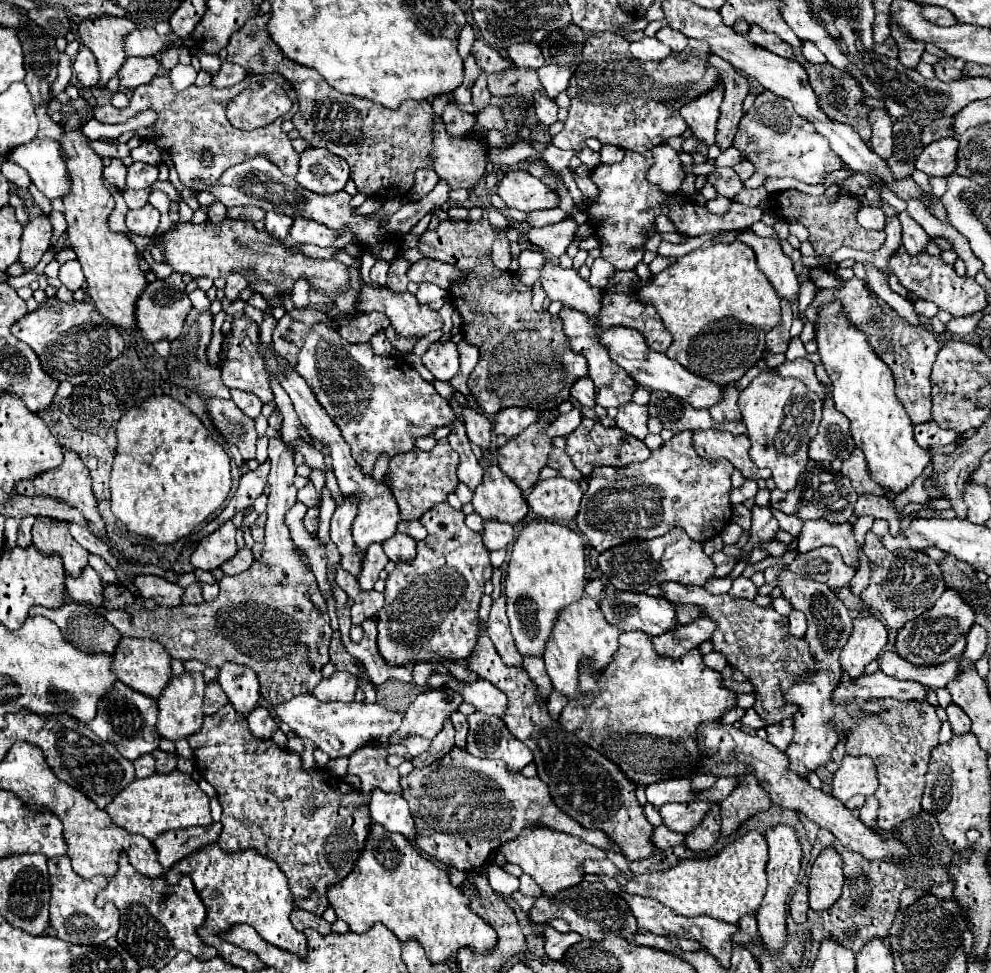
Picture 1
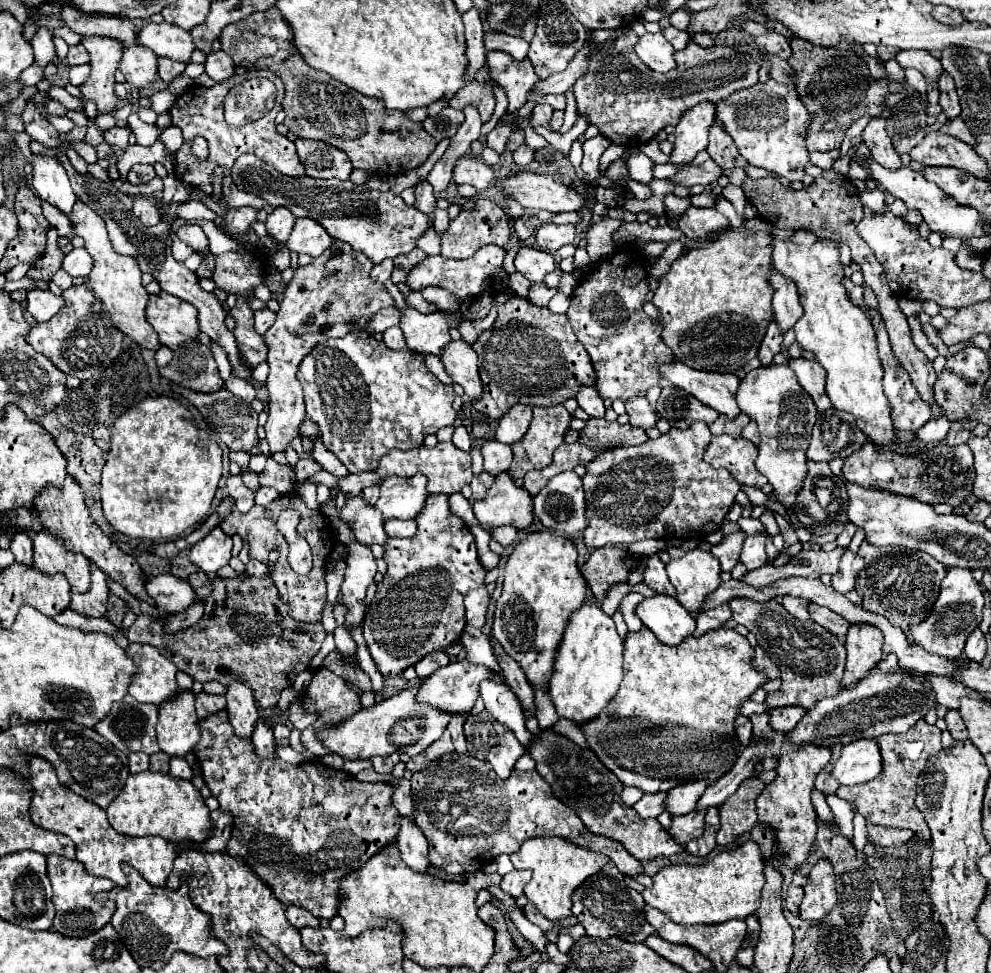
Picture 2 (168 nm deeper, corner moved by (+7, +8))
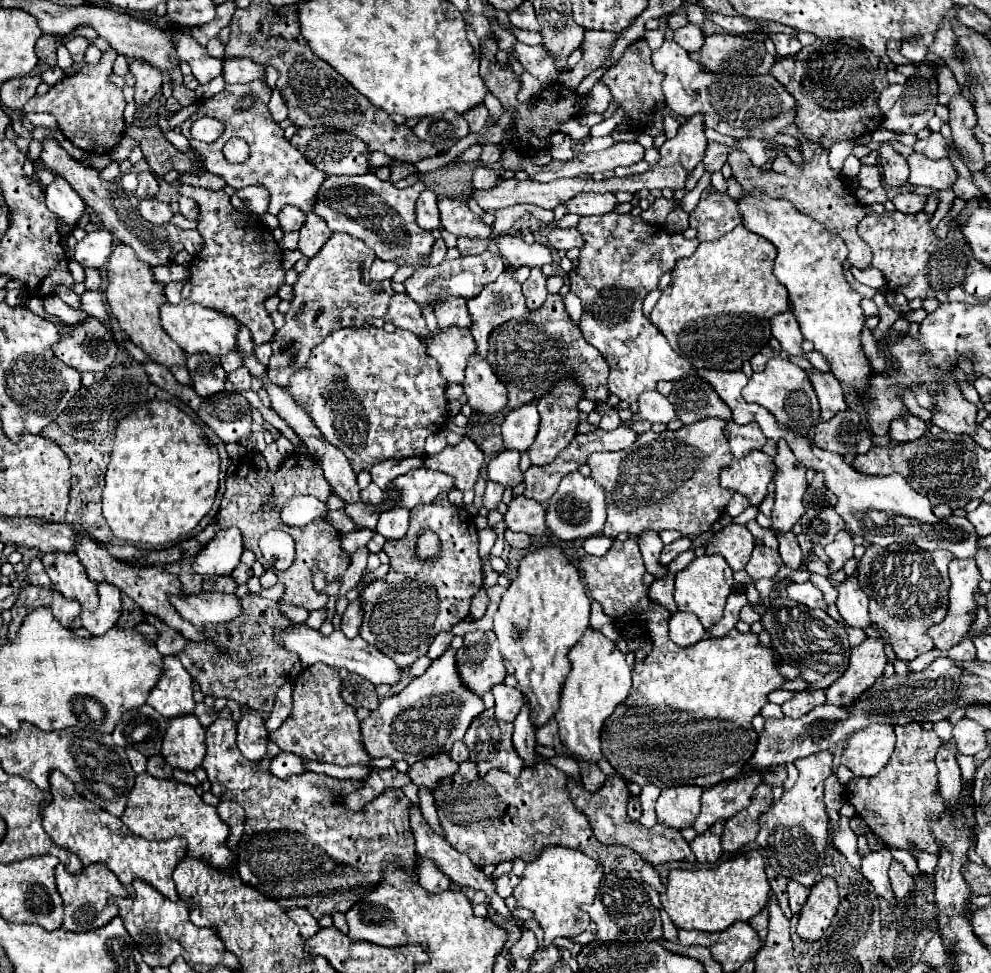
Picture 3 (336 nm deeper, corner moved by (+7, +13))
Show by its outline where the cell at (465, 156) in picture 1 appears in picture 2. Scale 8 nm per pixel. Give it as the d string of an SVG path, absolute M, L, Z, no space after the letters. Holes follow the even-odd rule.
M464 155L456 161L454 167L454 181L458 185L474 185L476 189L484 191L490 187L490 183L496 179L494 169L486 165L482 159L476 159L472 155Z

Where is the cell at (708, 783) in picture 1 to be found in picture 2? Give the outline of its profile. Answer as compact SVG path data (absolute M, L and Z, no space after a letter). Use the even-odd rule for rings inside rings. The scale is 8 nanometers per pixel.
M684 781L684 783L676 785L674 789L668 791L668 795L664 799L666 811L672 817L686 815L686 813L694 811L696 803L698 803L698 797L702 797L704 789L706 789L704 781Z

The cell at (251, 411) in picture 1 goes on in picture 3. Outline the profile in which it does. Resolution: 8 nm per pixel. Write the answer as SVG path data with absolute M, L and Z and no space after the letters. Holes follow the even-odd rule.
M238 368L238 370L234 370L234 372L228 374L228 380L234 384L236 390L246 392L246 390L250 390L252 376L250 376L250 372L246 372L246 368Z

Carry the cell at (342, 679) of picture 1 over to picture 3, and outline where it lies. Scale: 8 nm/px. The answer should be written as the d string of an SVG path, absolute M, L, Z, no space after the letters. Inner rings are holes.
M314 664L304 668L294 680L294 704L290 718L270 734L280 750L298 754L300 758L318 760L318 762L332 762L338 766L352 766L352 764L370 764L370 756L362 752L362 738L360 738L360 720L356 718L356 708L346 704L340 696L342 678L334 668L326 668L326 664Z

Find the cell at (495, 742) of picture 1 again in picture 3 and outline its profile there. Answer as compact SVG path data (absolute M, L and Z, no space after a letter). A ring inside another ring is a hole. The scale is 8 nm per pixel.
M494 708L484 710L472 720L464 742L480 772L500 768L510 776L518 776L524 766L512 744L512 722L496 718Z

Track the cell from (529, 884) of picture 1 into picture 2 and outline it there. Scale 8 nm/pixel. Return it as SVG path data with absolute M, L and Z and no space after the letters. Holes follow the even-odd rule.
M514 869L502 877L500 887L504 893L508 893L512 897L520 897L524 893L524 887L528 885L528 881L530 881L530 871L516 871Z

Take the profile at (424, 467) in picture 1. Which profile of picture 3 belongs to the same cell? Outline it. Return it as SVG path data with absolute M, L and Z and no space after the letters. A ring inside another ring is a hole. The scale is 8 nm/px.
M462 438L456 446L446 446L438 454L424 456L422 464L428 470L446 472L454 478L454 486L464 492L474 486L484 466L484 454L470 438Z

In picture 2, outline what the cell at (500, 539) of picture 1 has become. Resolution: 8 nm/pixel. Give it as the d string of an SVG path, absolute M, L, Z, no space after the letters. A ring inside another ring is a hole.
M496 527L492 533L492 539L496 539L504 547L510 547L518 541L518 531L514 527Z

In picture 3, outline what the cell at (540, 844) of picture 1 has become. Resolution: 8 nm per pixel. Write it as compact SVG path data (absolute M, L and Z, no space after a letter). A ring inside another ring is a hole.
M546 846L532 862L526 862L524 876L520 884L514 888L514 898L518 906L524 906L536 914L536 920L544 928L544 944L550 946L556 936L572 938L586 930L590 924L590 916L580 908L584 904L592 904L598 884L604 878L602 864L592 860L580 850L562 848L562 846Z

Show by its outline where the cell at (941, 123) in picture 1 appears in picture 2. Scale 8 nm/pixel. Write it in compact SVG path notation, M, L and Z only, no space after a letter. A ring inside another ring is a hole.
M958 117L958 119L952 119L952 121L948 121L946 123L948 127L950 127L950 135L954 135L956 139L962 139L964 143L968 143L968 145L972 145L974 147L974 133L966 127L966 123Z

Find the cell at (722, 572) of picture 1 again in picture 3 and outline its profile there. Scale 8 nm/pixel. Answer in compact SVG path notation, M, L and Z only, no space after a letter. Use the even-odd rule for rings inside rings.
M728 524L718 534L706 542L706 554L722 554L732 570L742 570L750 552L754 548L754 538L750 530L742 524Z

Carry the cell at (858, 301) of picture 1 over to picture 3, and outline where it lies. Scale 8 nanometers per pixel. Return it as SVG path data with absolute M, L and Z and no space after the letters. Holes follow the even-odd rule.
M906 414L904 418L894 418L890 422L890 436L896 442L918 440L920 436L924 436L926 430L928 430L928 424L914 414Z

